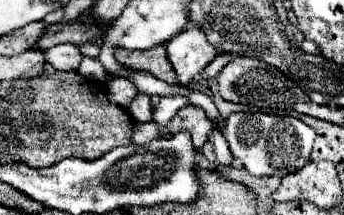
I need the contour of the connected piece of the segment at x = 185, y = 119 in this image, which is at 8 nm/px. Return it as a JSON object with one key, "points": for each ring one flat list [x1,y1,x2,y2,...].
{"points":[[187,105,183,109,177,111,177,115,171,119,169,123,169,131,177,133,177,131,191,131,193,137,193,145,197,149,203,147,203,143,209,139,209,131,213,129,213,123,207,119,205,111,201,107,195,105]]}

